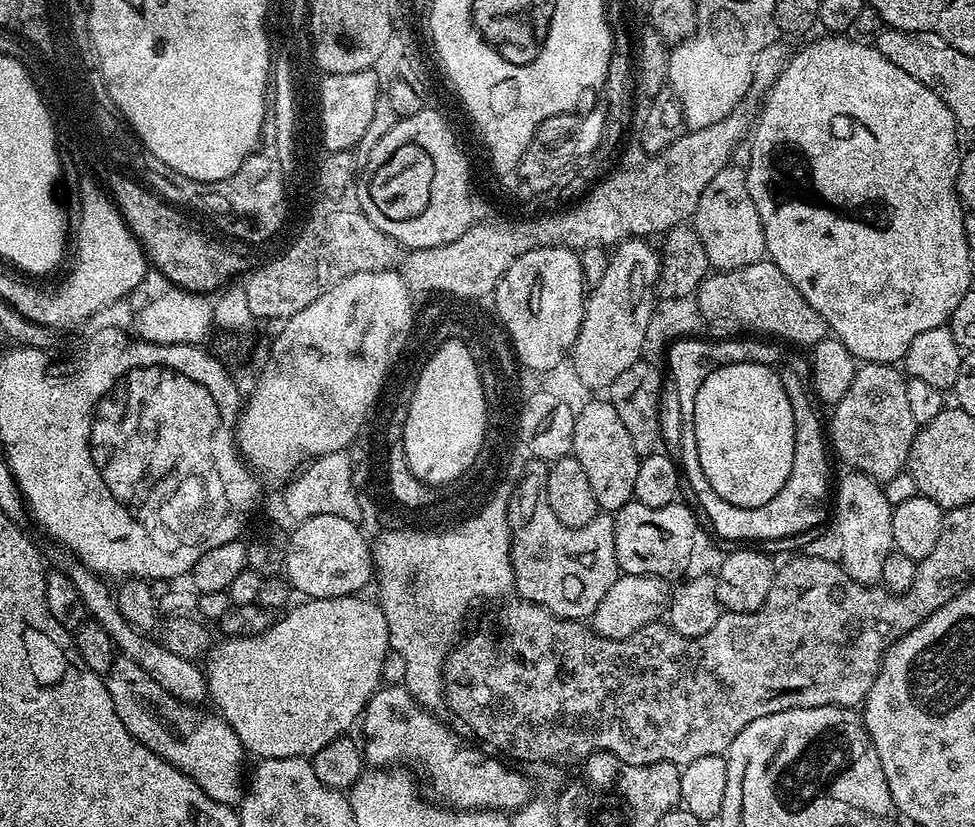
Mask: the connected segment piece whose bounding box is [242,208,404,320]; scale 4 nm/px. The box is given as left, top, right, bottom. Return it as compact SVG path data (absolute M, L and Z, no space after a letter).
M359 209L332 210L314 215L290 246L278 257L255 268L243 283L248 308L255 319L285 320L314 302L322 293L350 274L395 269L404 257L404 248L390 238Z

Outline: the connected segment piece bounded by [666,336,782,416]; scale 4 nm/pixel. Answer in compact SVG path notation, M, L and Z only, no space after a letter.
M684 336L674 340L667 349L666 362L668 358L668 376L677 385L677 395L680 401L680 414L692 416L694 414L694 400L701 390L702 383L713 373L724 365L732 364L767 364L774 366L782 354L779 348L770 340L762 342L760 338L726 338L724 340L702 340L699 336Z

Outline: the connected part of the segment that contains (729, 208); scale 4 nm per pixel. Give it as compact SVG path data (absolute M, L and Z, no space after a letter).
M729 166L718 170L718 174L710 178L710 186L702 190L702 198L698 198L696 211L692 213L690 223L695 228L706 250L709 265L713 269L729 272L765 259L762 222L750 198L748 173L743 167Z

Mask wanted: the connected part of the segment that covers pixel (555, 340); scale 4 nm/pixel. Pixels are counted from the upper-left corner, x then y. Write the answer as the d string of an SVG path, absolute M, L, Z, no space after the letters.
M539 248L522 254L496 283L494 302L500 305L516 337L516 355L529 373L541 373L558 366L576 343L586 303L582 262L571 248Z

